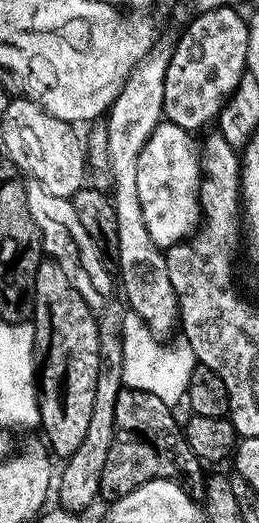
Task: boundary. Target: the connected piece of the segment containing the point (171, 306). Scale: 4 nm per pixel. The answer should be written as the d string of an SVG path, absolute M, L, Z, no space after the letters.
M158 44L150 51L146 60L140 61L136 69L125 81L123 91L109 108L104 127L107 133L108 154L110 155L108 176L113 176L111 200L118 220L118 253L115 264L121 268L119 285L125 288L125 297L129 300L132 312L145 322L154 337L168 338L172 329L179 325L177 296L175 287L171 287L171 275L167 275L165 254L159 246L151 243L147 235L147 223L143 223L143 209L139 207L139 155L151 139L151 131L161 124L165 108L163 107L163 87L165 72L173 58L173 49Z

